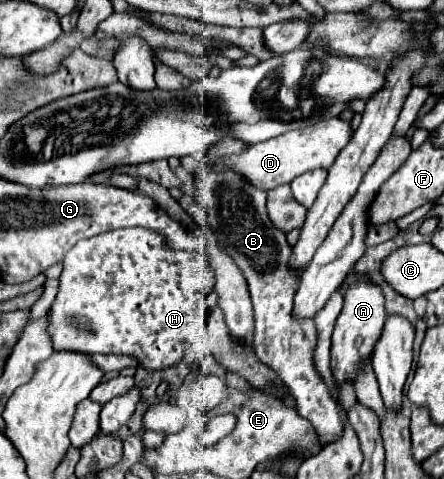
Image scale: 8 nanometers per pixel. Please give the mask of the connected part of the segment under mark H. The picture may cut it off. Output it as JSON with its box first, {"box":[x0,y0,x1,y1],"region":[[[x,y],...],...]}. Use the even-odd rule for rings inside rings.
{"box":[51,228,213,370],"region":[[[121,228],[77,242],[63,260],[59,292],[51,306],[51,338],[55,350],[81,350],[85,354],[133,354],[149,370],[177,364],[195,340],[195,328],[205,322],[209,308],[203,298],[213,288],[213,274],[191,252],[165,250],[163,238],[151,230]]]}

